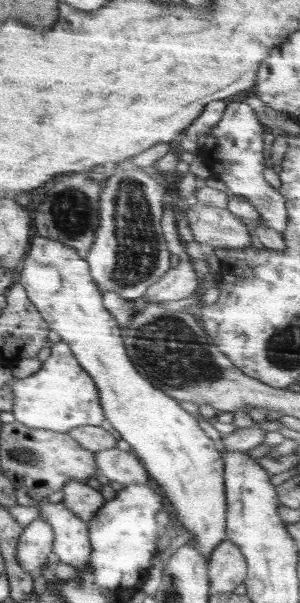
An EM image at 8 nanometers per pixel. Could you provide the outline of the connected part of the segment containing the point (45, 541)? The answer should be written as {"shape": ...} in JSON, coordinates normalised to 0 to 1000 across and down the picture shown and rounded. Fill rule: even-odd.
{"shape":[[[140,856],[120,857],[67,886],[53,914],[60,935],[83,949],[123,954],[137,940],[157,935],[177,897],[173,872]]]}

